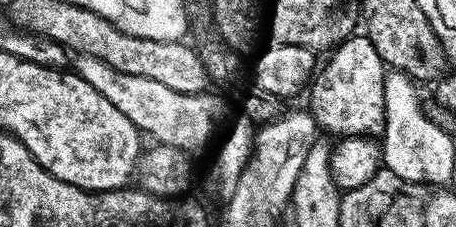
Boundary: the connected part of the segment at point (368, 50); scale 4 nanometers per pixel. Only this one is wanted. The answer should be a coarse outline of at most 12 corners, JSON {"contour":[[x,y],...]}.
{"contour":[[365,35],[342,41],[309,85],[309,112],[340,138],[387,122],[389,70]]}

